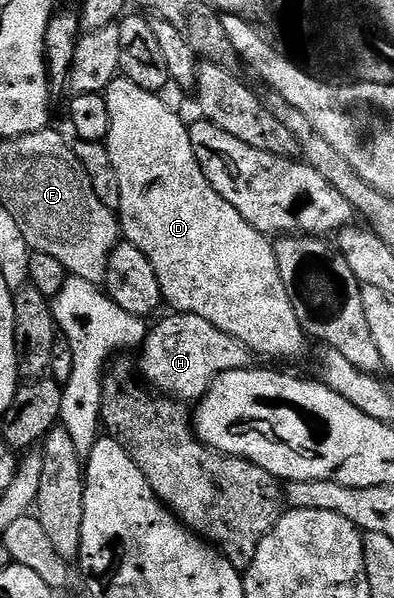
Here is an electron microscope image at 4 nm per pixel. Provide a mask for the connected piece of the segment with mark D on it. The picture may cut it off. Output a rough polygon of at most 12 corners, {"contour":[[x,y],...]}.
{"contour":[[124,76],[103,145],[162,299],[254,355],[307,335],[274,243]]}

